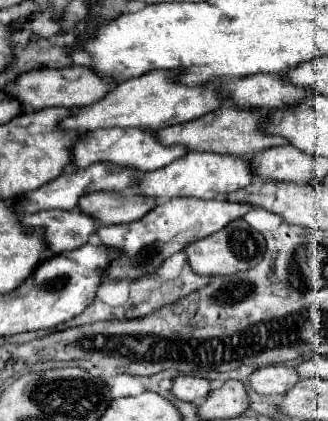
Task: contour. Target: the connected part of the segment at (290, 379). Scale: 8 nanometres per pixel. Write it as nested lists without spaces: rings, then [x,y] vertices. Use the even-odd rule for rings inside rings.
[[[286,365],[260,367],[250,375],[250,387],[260,395],[284,395],[296,381],[298,375],[294,367]]]

